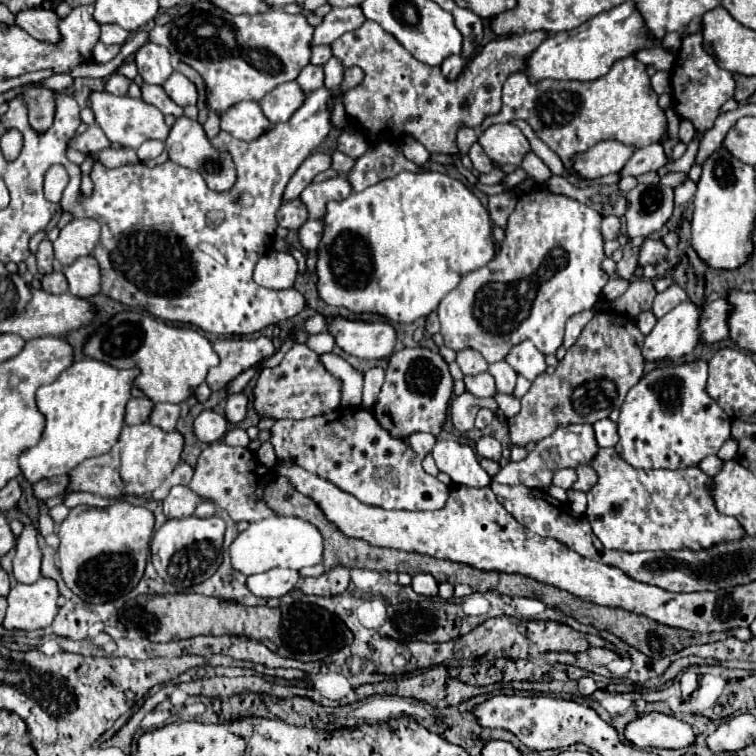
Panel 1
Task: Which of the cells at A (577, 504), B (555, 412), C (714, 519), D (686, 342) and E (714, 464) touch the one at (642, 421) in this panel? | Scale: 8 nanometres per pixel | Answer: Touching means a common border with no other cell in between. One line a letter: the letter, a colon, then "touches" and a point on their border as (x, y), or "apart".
A: apart
B: touches (630, 389)
C: touches (649, 468)
D: touches (670, 361)
E: touches (705, 457)

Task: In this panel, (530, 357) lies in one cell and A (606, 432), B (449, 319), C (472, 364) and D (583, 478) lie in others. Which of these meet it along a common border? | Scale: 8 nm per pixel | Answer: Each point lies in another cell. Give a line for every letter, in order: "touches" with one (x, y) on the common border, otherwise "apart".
A: apart
B: touches (523, 341)
C: apart
D: apart

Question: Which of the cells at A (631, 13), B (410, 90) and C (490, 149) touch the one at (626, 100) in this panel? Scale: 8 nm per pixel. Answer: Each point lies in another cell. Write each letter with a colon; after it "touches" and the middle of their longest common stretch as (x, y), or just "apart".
A: touches (574, 79)
B: touches (501, 89)
C: touches (503, 122)

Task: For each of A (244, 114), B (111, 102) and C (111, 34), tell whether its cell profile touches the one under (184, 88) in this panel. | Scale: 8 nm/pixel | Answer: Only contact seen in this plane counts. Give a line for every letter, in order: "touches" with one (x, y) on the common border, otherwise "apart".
A: apart
B: apart
C: apart

